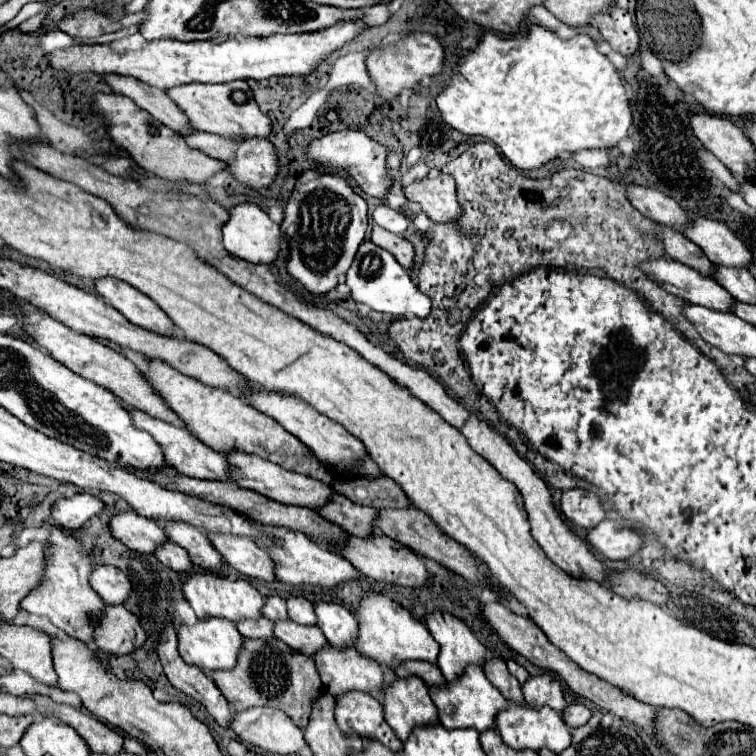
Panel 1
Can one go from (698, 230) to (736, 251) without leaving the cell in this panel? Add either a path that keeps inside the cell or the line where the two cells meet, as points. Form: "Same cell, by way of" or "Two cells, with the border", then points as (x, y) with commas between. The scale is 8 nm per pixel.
Same cell, by way of (727, 238)

